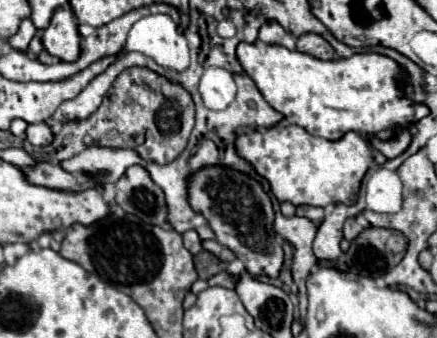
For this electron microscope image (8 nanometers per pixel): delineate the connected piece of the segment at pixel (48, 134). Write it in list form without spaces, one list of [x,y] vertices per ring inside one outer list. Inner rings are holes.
[[[41,122],[41,124],[29,124],[27,128],[27,140],[33,144],[33,146],[47,146],[53,142],[53,132],[51,128]]]

